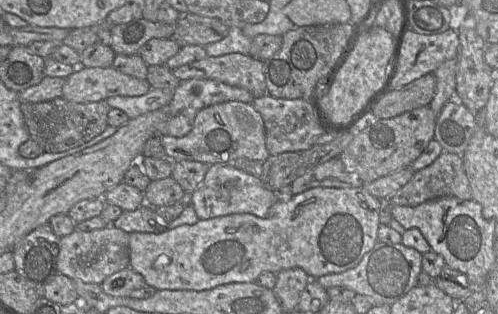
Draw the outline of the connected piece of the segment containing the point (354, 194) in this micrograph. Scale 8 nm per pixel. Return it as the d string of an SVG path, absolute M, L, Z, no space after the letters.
M314 187L302 193L296 194L289 201L277 201L273 204L266 218L260 218L250 213L238 213L215 217L206 220L199 220L192 225L181 225L168 229L162 233L132 232L129 239L129 267L140 273L147 286L156 290L195 290L202 291L212 289L216 286L234 282L256 282L258 276L266 271L278 273L284 269L301 268L310 277L316 279L330 273L341 273L354 268L361 261L362 257L370 251L378 242L377 231L380 225L379 220L379 199L371 195L364 187L359 188L334 188Z

